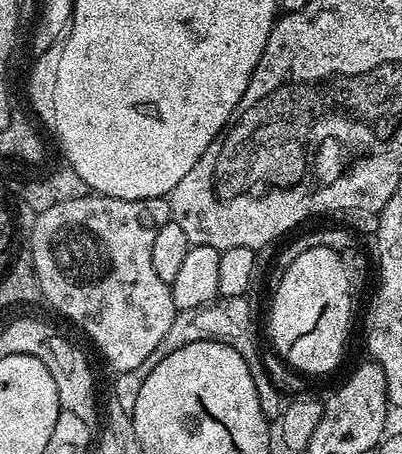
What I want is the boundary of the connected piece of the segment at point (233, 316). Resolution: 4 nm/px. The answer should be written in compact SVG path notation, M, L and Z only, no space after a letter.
M218 297L217 301L209 302L206 306L178 310L175 320L171 320L171 328L167 328L163 340L159 340L159 344L151 352L151 356L147 356L145 365L141 366L141 369L137 370L135 374L128 376L127 400L131 398L133 390L143 388L143 380L147 380L151 368L155 368L155 364L159 360L163 360L163 356L171 356L171 352L175 352L175 348L183 348L187 344L196 342L227 344L231 348L235 348L235 352L239 352L239 356L243 356L247 366L253 366L253 370L257 370L257 366L266 365L266 359L261 355L260 348L257 347L257 330L253 327L253 310L249 307L249 301L248 297Z

